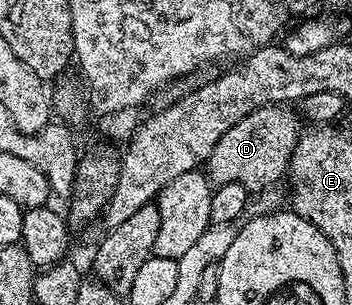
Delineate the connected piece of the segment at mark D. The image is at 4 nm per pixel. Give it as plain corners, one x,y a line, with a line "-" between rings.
289,105
256,108
220,137
204,163
204,173
214,186
244,184
244,188
251,192
269,191
266,190
269,186
287,177
290,157
303,130
304,122
299,111

